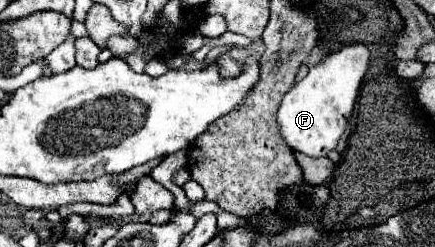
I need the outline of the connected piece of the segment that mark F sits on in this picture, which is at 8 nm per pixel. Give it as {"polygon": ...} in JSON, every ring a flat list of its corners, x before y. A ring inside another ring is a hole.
{"polygon":[[345,44,341,50,327,54,319,64,309,68,309,74,297,82,281,100,277,122,283,140,291,150,307,156,327,156,347,128,347,120,355,108,361,82,369,70,371,52,365,44]]}

